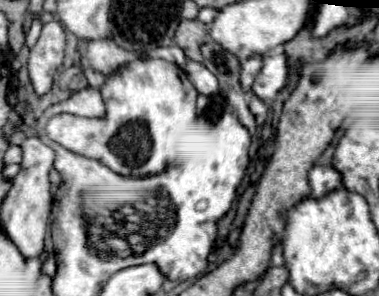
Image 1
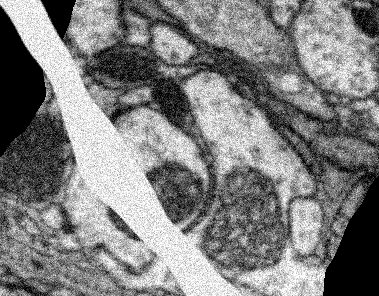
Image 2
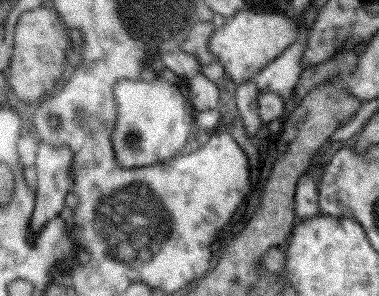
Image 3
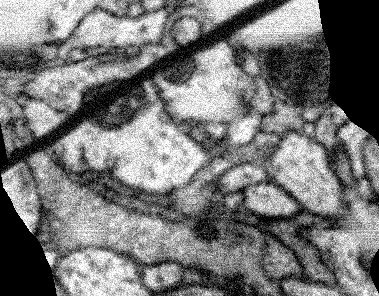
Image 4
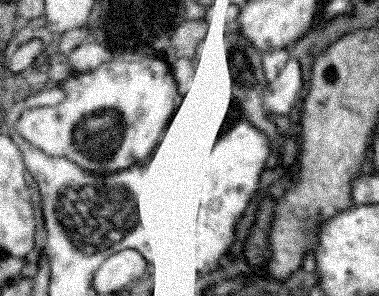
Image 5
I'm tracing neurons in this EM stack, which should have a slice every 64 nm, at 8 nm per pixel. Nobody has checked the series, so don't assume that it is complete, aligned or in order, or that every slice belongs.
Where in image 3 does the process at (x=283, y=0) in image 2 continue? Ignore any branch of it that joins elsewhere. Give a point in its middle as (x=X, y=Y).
(x=306, y=204)

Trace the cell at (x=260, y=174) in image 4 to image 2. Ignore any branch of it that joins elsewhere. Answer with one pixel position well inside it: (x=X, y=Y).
(x=137, y=35)

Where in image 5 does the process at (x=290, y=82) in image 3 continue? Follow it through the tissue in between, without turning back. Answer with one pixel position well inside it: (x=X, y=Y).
(x=280, y=96)

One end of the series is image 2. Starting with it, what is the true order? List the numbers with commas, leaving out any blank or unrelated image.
2, 5, 1, 4, 3

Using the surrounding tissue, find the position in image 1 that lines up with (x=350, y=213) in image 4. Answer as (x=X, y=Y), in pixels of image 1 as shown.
(x=303, y=0)

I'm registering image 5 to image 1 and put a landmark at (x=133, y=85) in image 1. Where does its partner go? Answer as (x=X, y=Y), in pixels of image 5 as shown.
(x=114, y=82)

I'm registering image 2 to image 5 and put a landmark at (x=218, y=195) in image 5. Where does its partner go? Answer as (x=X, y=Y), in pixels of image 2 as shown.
(x=249, y=137)

